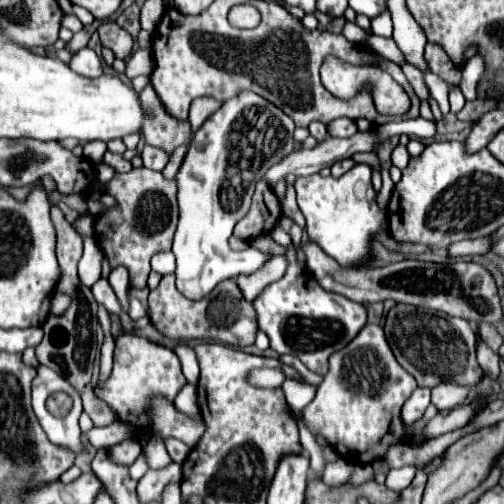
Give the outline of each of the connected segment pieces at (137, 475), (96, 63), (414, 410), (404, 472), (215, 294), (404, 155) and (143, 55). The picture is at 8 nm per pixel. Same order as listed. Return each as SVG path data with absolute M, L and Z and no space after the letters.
M140 455L140 457L128 467L128 477L134 479L134 481L140 481L146 471L148 471L148 465L146 465L146 461L144 461L144 455Z
M84 47L78 53L74 53L74 57L70 61L70 67L78 75L84 75L84 77L90 77L90 79L94 79L94 77L98 77L98 75L104 73L102 59L90 47Z
M418 387L414 397L410 397L404 407L402 407L402 419L404 423L414 423L422 417L422 413L426 411L426 407L430 405L430 389Z
M402 467L402 469L390 469L386 477L386 487L392 491L402 491L410 485L414 479L414 467Z
M164 275L160 285L150 291L150 321L152 325L172 341L220 341L232 347L246 347L254 343L258 325L254 323L254 307L242 299L234 279L222 281L206 299L190 301L174 285L174 275Z
M398 145L394 149L394 153L392 153L392 165L396 165L398 169L404 169L408 165L408 159L410 159L410 155L408 155L406 147L404 145Z
M138 49L132 53L126 61L126 71L124 75L128 79L134 79L136 75L150 75L154 71L154 57L150 49Z

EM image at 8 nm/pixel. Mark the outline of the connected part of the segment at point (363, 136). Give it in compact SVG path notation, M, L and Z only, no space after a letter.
M374 131L368 133L356 133L348 139L336 139L328 137L320 145L308 149L308 151L292 151L286 155L280 163L272 165L266 171L266 183L274 189L282 177L296 175L296 177L308 177L318 173L324 167L332 167L336 161L348 159L354 153L362 151L372 151L376 145L376 135Z

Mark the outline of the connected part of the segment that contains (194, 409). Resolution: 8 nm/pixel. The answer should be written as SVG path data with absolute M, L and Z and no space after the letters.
M186 385L180 393L178 393L178 399L174 399L174 407L190 417L190 419L198 419L200 417L200 411L198 411L198 403L196 403L196 385Z

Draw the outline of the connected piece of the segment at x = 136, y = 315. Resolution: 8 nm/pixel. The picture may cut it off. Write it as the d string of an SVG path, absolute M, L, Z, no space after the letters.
M128 293L128 301L130 301L130 305L128 305L128 315L130 315L130 319L140 319L140 317L144 317L144 315L146 315L146 311L144 311L142 303L140 303L134 295L130 295L130 293Z

